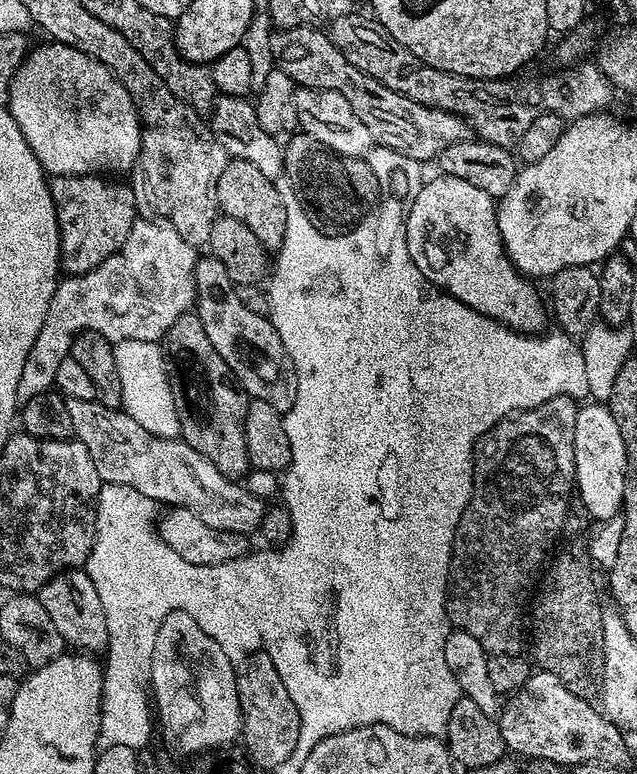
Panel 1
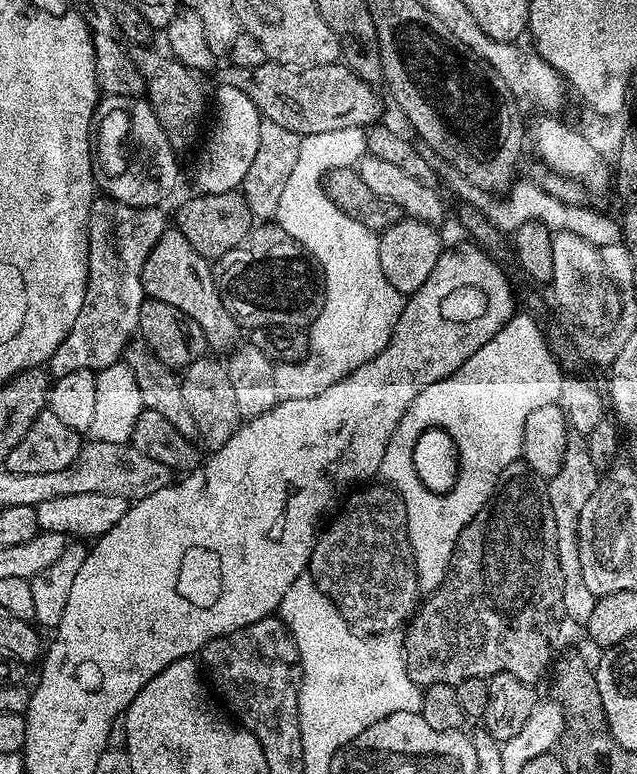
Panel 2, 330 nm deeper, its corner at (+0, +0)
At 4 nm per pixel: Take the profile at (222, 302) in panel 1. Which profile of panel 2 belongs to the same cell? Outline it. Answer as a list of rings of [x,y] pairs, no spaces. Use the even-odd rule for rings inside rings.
[[[168,226],[165,227],[162,238],[158,238],[154,250],[150,250],[146,266],[142,266],[142,286],[147,299],[166,302],[182,310],[182,314],[194,318],[202,330],[205,345],[213,353],[227,353],[237,343],[238,325],[230,310],[222,306],[222,298],[216,289],[212,270],[213,265],[209,260],[198,254],[198,250],[190,246],[190,242],[186,242],[186,234],[182,234],[175,226]]]

